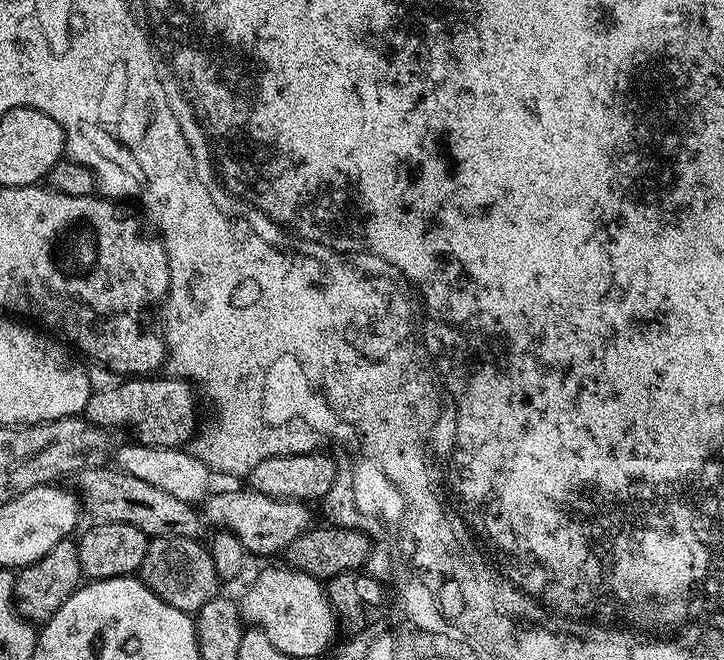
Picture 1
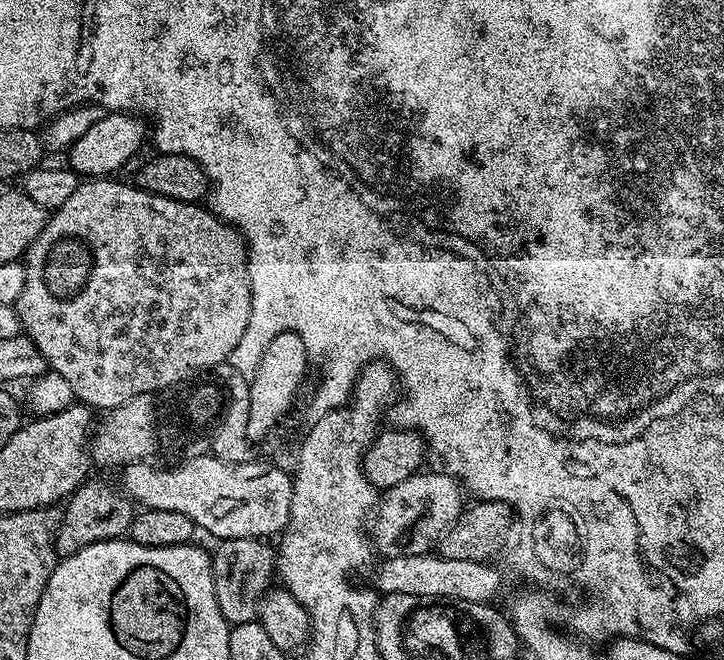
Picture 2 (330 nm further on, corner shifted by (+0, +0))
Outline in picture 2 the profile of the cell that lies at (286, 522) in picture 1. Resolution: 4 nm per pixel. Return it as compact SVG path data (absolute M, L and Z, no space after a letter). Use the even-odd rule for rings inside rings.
M421 470L406 478L406 482L398 482L398 486L387 489L379 497L378 507L370 524L370 536L374 541L375 551L381 557L431 553L444 531L464 511L465 493L460 481L453 476L447 476L443 470L435 471Z

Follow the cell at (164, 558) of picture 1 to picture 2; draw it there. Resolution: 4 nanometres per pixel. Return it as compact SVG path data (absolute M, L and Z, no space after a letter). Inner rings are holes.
M234 538L219 541L211 553L212 577L214 578L214 598L218 598L218 610L228 625L241 624L256 620L260 611L260 602L269 588L273 587L276 570L276 553L273 545L263 539Z

